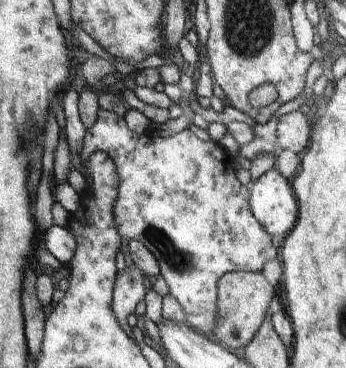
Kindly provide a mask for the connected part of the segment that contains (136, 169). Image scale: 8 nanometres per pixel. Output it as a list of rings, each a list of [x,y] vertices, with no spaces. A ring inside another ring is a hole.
[[[100,107],[98,118],[95,124],[86,130],[82,148],[80,151],[81,163],[86,170],[86,161],[95,151],[105,152],[110,160],[114,161],[119,179],[118,200],[114,205],[113,215],[116,221],[117,231],[122,238],[129,238],[141,242],[153,254],[160,267],[160,276],[165,279],[169,287],[169,294],[173,296],[177,303],[183,308],[187,325],[207,337],[213,338],[218,318],[218,283],[219,280],[232,271],[250,271],[251,273],[262,272],[266,263],[279,258],[279,250],[273,245],[272,237],[261,227],[261,224],[253,217],[249,207],[250,190],[243,186],[237,179],[236,170],[233,166],[231,154],[226,152],[226,147],[223,144],[217,144],[213,141],[205,142],[199,140],[191,130],[186,129],[174,136],[169,137],[153,137],[147,134],[139,135],[135,132],[130,132],[127,128],[123,117],[117,116],[113,112],[103,110]]]

